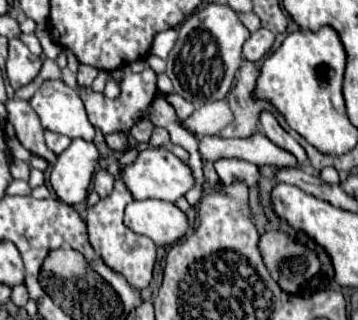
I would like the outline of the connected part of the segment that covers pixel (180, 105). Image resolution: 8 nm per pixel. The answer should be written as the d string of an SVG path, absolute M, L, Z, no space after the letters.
M158 90L158 94L156 94L156 96L158 96L158 98L164 98L168 104L172 104L180 120L188 118L188 116L194 112L194 106L192 106L190 102L186 102L182 96L178 96L176 92L172 92L172 94L164 94L164 92L160 92L160 90Z

